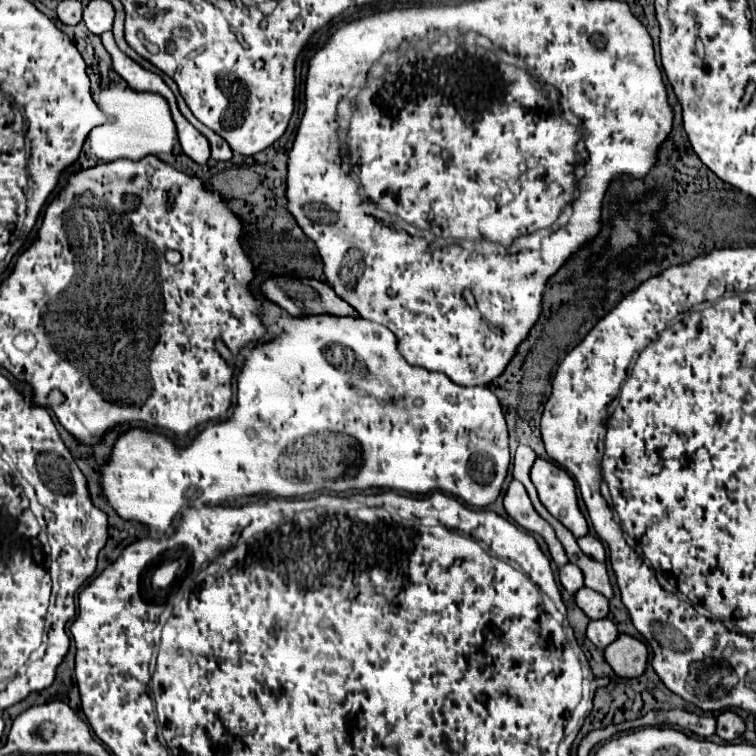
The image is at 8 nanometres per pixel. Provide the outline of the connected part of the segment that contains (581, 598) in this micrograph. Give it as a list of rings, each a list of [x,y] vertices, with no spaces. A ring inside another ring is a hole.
[[[581,588],[577,594],[575,594],[575,602],[579,608],[583,608],[583,612],[591,618],[591,620],[597,620],[597,618],[607,618],[609,614],[609,600],[605,596],[601,596],[599,592],[593,592],[589,588]]]

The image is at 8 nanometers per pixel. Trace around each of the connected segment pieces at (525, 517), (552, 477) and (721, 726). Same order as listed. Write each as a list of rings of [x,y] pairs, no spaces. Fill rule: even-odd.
[[[511,480],[509,488],[505,492],[505,510],[527,532],[539,534],[539,536],[545,538],[549,552],[551,552],[551,558],[555,560],[557,566],[565,566],[569,562],[563,544],[557,540],[557,536],[553,532],[553,526],[547,520],[541,520],[541,516],[537,514],[537,510],[533,508],[533,504],[527,496],[525,486],[519,480]]]
[[[537,458],[531,470],[531,480],[545,508],[553,516],[557,516],[557,520],[561,520],[573,532],[575,538],[581,538],[589,532],[587,520],[577,506],[575,482],[561,466],[557,466],[555,462]]]
[[[721,712],[717,716],[717,736],[725,742],[733,742],[745,732],[745,722],[735,712]]]

